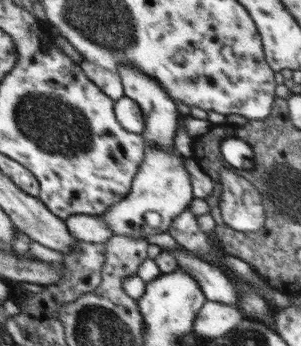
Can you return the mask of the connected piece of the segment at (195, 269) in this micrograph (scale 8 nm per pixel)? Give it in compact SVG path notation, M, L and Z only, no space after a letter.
M165 250L165 253L177 258L177 269L183 269L193 279L197 280L199 287L206 294L207 301L221 302L238 307L238 293L230 279L217 267L211 265L187 251Z

